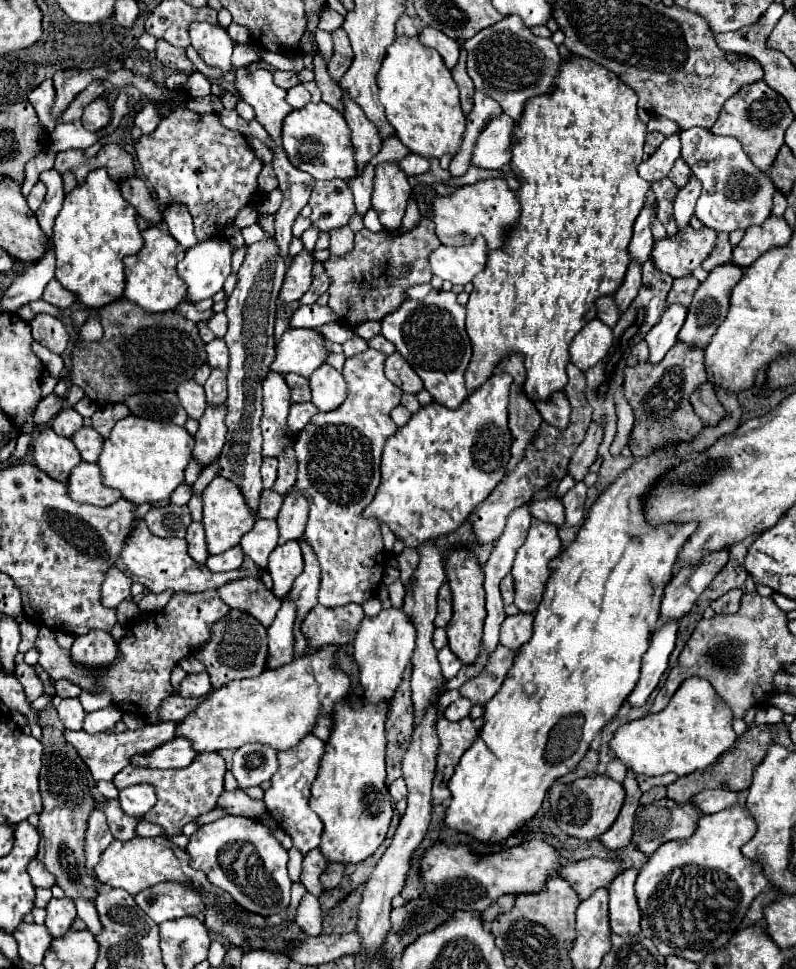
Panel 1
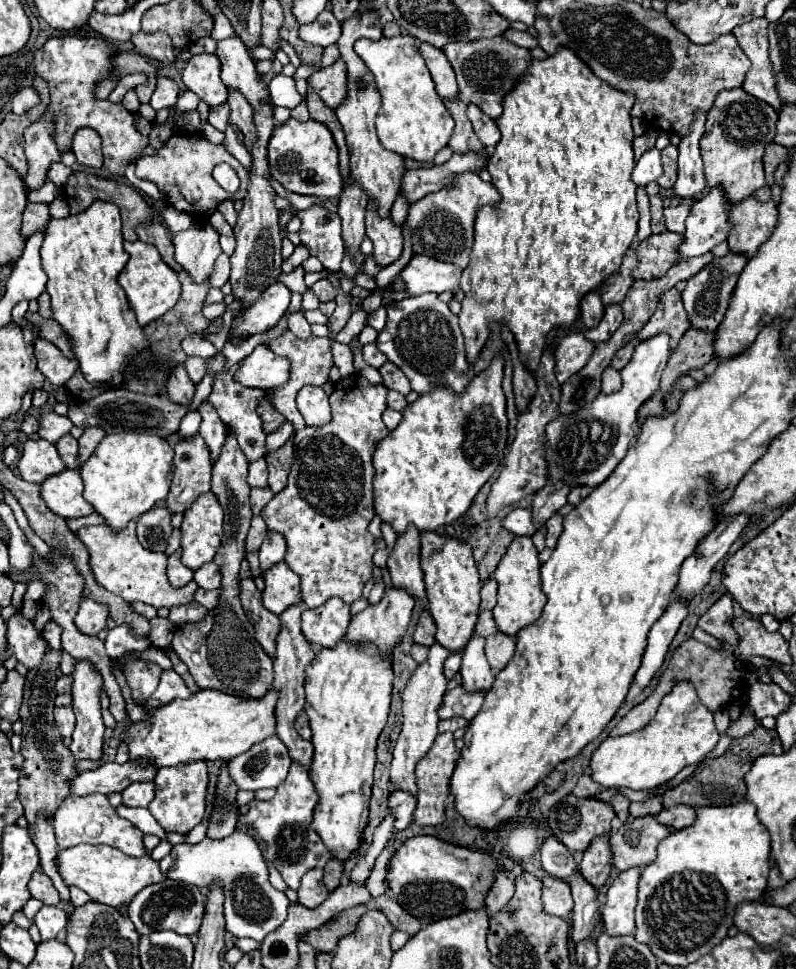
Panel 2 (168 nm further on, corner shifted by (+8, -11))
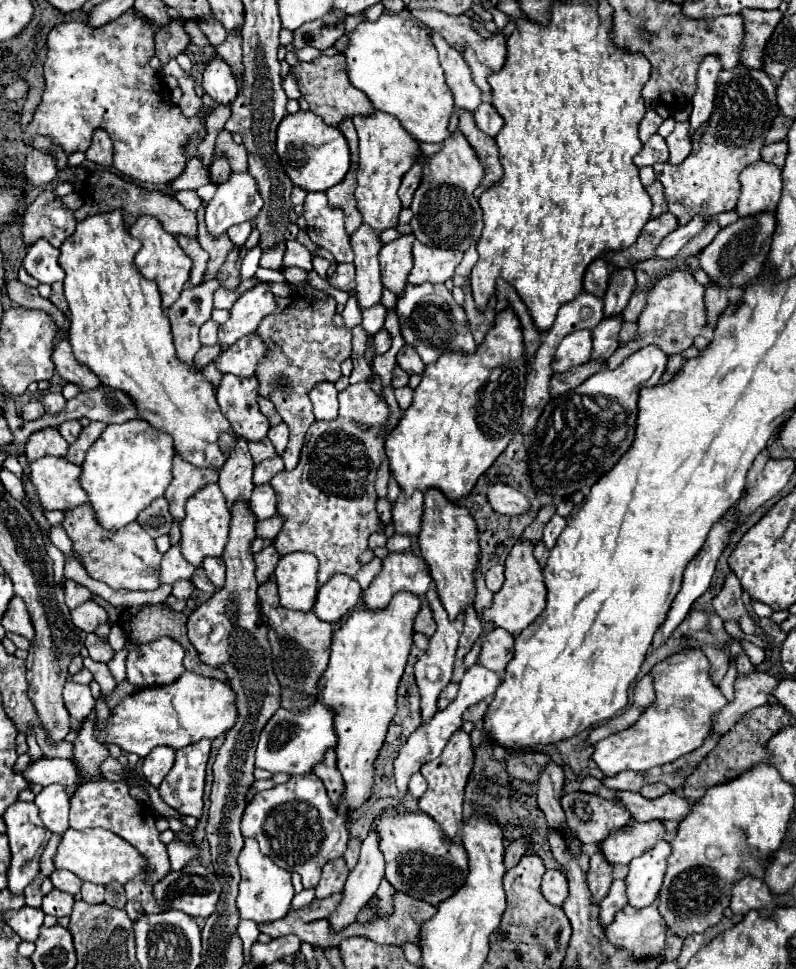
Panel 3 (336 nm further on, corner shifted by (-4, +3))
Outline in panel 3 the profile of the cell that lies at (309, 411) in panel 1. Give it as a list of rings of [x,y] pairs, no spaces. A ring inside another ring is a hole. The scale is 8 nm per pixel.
[[[284,422],[278,424],[278,426],[272,426],[270,432],[268,432],[268,438],[272,440],[276,452],[282,454],[284,448],[286,448],[286,444],[288,444],[288,426]]]

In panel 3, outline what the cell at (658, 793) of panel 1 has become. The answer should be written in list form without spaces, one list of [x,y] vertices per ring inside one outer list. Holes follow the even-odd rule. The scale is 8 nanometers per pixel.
[[[662,782],[646,784],[646,786],[640,790],[640,794],[642,794],[644,798],[658,798],[658,796],[662,796],[662,794],[666,794],[666,792],[670,792],[670,788],[668,788],[666,784],[662,784]]]

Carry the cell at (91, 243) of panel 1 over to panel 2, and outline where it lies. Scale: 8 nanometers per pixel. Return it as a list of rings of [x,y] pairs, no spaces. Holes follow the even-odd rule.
[[[94,202],[86,212],[80,212],[78,216],[70,216],[64,220],[52,218],[44,244],[42,244],[42,266],[48,276],[48,294],[52,298],[52,312],[54,320],[62,326],[62,330],[72,340],[72,352],[80,364],[80,370],[84,378],[90,384],[120,388],[124,384],[124,368],[134,358],[134,354],[140,354],[148,348],[148,338],[142,330],[142,326],[136,322],[134,310],[130,310],[126,292],[118,286],[118,274],[128,262],[128,252],[122,248],[122,220],[116,204],[110,202]]]

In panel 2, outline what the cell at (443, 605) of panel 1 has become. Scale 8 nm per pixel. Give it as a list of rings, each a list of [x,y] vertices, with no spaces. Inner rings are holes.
[[[424,610],[424,612],[420,614],[420,620],[418,620],[416,628],[414,628],[412,640],[414,640],[416,644],[422,644],[422,646],[432,646],[432,642],[434,642],[434,634],[436,634],[434,620],[432,620],[430,612]]]

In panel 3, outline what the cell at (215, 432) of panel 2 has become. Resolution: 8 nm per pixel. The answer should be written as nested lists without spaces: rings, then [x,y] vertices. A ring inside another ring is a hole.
[[[222,432],[220,434],[220,448],[226,452],[226,462],[220,468],[218,486],[224,492],[228,506],[232,506],[238,498],[250,500],[252,494],[252,470],[254,462],[248,450],[248,440],[238,434]]]

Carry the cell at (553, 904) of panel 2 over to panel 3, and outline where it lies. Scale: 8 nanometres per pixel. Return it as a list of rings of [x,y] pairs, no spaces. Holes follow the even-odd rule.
[[[546,870],[542,880],[542,894],[550,900],[550,904],[562,906],[562,902],[568,898],[568,878],[560,870]]]

